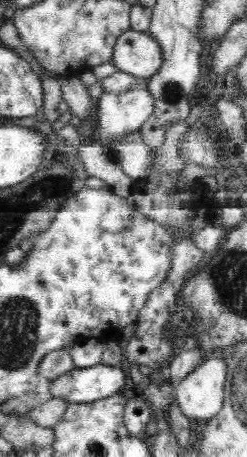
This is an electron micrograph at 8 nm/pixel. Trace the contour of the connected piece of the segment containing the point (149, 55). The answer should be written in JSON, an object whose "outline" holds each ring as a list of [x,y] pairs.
{"outline":[[[128,30],[115,43],[111,61],[118,71],[150,80],[163,64],[162,49],[148,32]]]}

